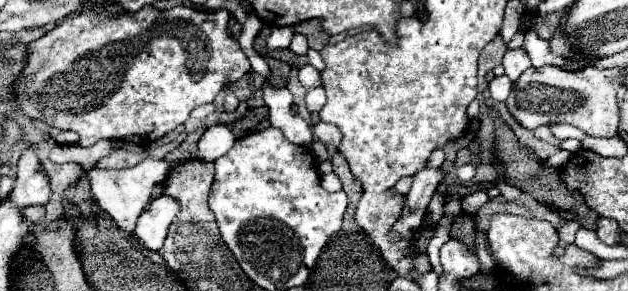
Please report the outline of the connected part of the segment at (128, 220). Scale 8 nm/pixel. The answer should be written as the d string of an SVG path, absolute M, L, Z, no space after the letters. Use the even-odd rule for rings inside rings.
M147 158L139 162L137 166L125 168L125 170L93 170L91 172L91 194L95 198L95 204L99 204L115 220L115 224L121 230L133 234L135 222L139 214L145 210L147 200L151 200L155 184L165 182L167 172L169 172L169 164L165 160L155 160L155 158Z

